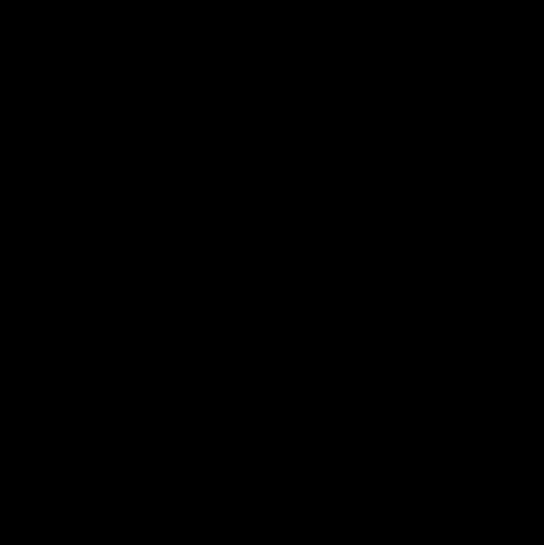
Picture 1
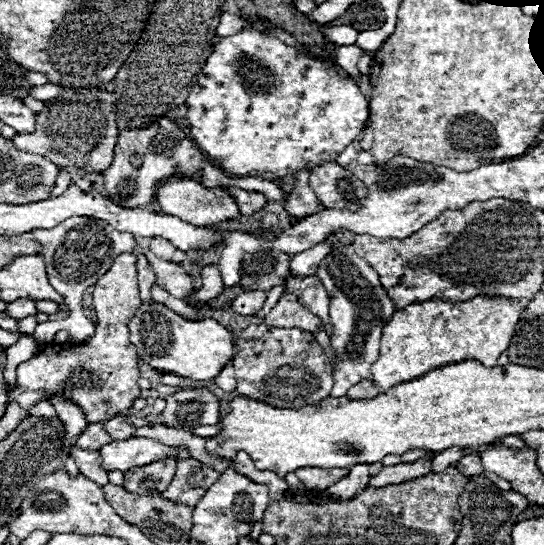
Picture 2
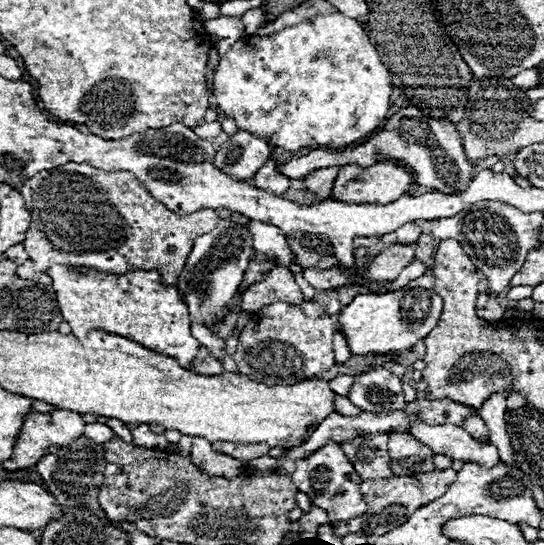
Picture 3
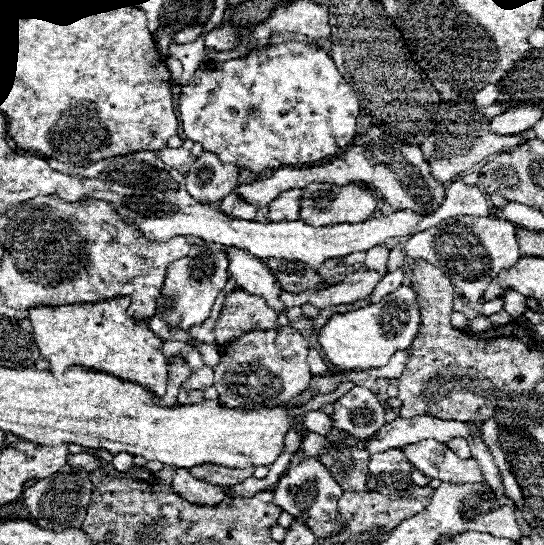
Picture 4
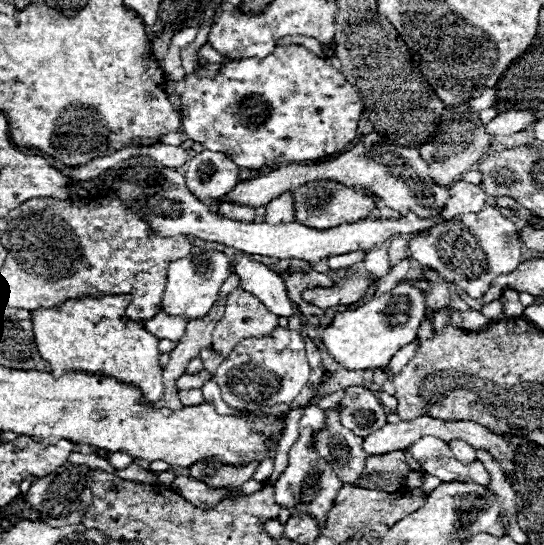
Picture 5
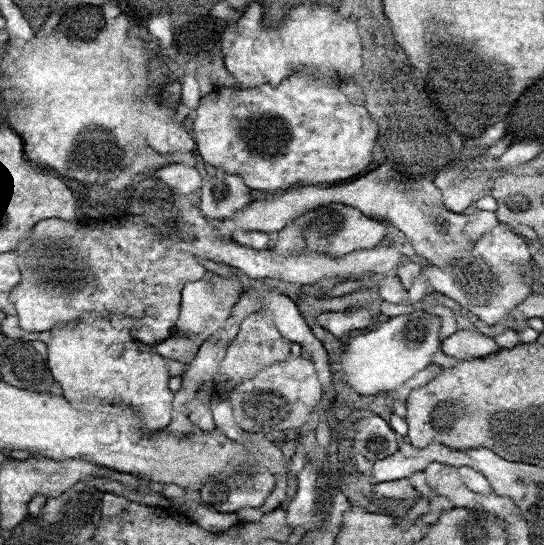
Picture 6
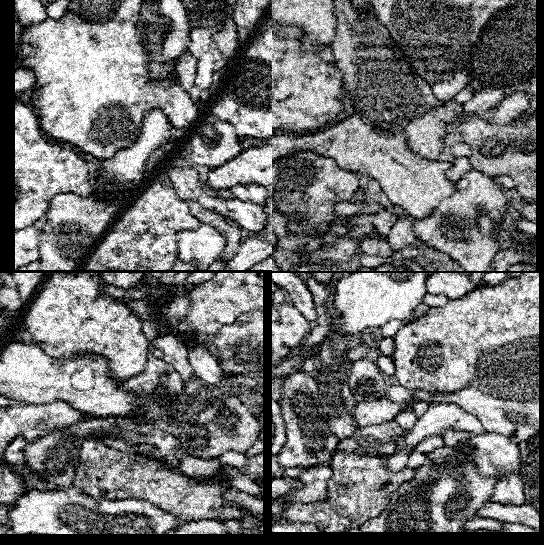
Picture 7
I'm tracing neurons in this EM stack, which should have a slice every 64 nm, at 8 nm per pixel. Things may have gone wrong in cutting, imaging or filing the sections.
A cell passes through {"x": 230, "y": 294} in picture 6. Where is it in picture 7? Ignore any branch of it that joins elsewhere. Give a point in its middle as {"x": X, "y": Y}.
{"x": 205, "y": 247}

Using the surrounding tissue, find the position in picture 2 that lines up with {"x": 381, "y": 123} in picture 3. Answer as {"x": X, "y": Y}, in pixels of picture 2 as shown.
{"x": 195, "y": 143}

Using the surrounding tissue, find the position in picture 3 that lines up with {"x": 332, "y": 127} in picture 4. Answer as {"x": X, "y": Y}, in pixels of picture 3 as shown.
{"x": 366, "y": 107}

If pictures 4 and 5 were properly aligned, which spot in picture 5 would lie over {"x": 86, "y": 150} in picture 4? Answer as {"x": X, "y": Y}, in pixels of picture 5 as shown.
{"x": 86, "y": 150}

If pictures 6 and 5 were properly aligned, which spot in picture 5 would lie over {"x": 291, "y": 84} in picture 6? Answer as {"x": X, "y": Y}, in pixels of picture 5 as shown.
{"x": 275, "y": 59}

